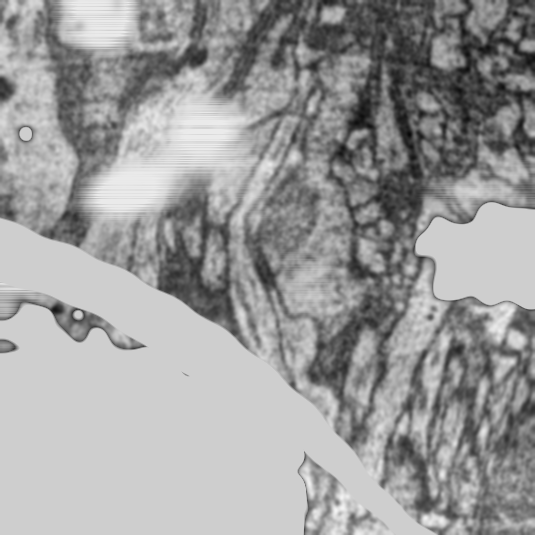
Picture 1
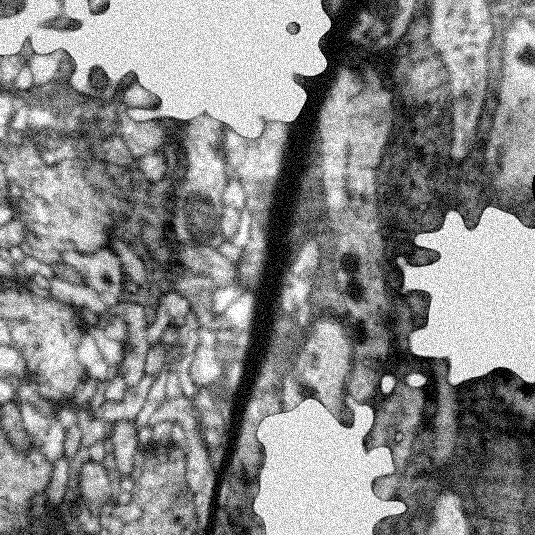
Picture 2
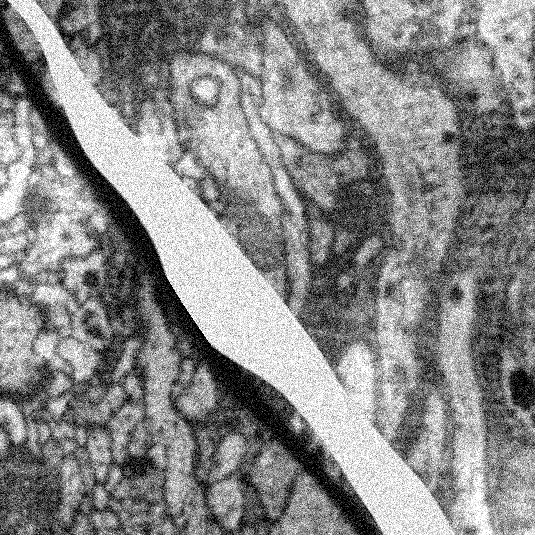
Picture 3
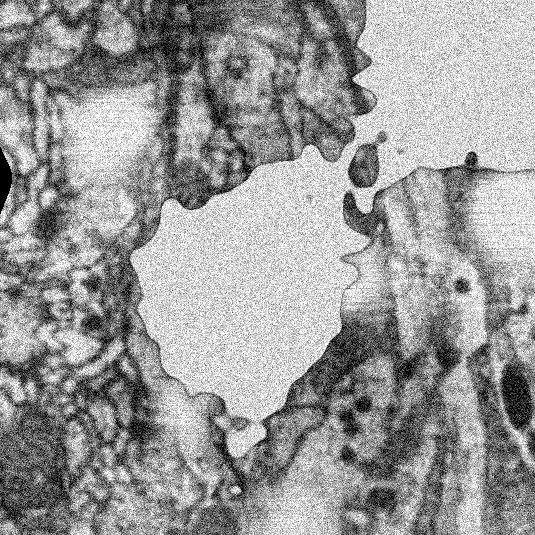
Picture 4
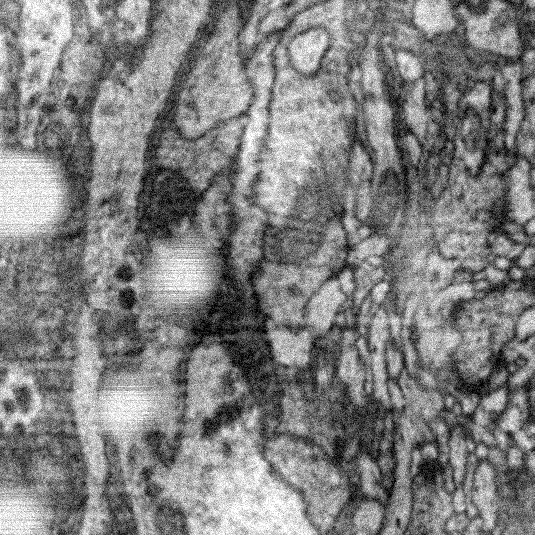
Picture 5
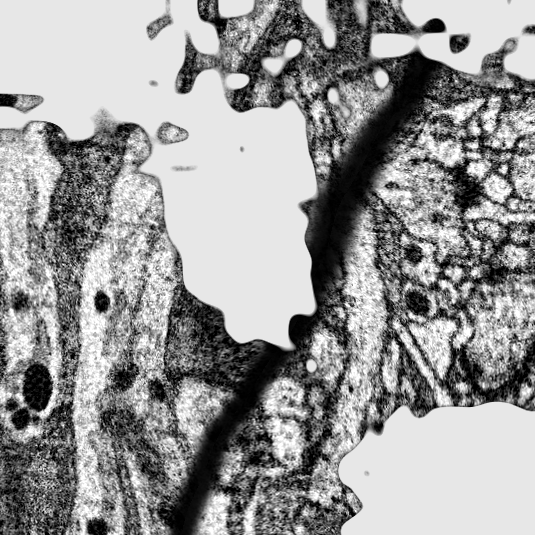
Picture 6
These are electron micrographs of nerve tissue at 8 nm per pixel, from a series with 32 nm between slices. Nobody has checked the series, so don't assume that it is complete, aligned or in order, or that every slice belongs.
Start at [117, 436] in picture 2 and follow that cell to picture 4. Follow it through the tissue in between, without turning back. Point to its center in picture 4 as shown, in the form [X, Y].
[100, 408]

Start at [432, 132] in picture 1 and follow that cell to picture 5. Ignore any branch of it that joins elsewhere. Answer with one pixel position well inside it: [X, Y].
[413, 105]

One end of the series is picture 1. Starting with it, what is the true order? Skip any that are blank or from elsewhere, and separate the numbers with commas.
1, 6, 4, 3, 5, 2

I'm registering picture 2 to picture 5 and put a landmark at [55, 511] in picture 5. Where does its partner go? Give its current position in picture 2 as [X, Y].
[500, 510]

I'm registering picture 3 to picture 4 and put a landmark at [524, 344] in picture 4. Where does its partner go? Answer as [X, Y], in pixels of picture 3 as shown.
[534, 345]

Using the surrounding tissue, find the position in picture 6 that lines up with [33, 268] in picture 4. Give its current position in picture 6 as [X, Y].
[477, 241]

